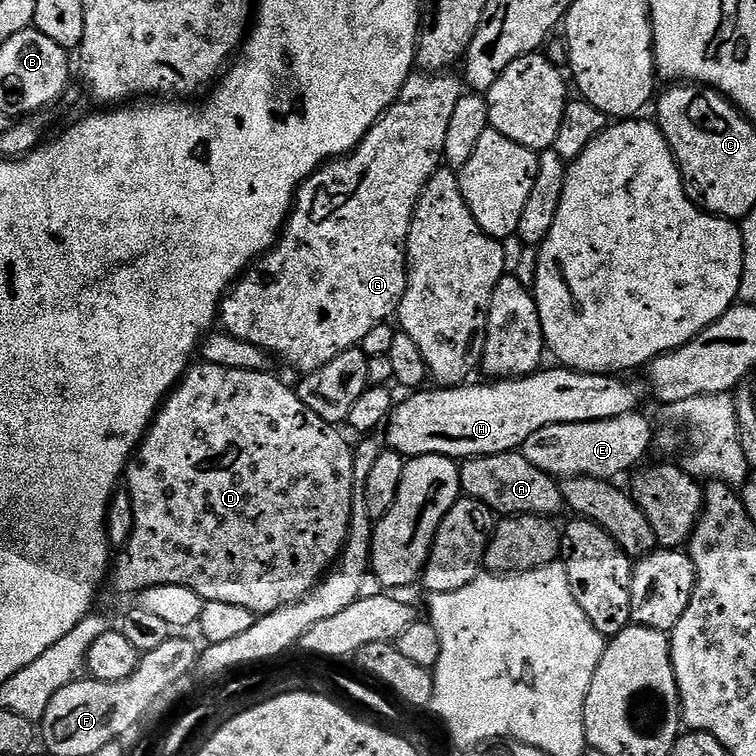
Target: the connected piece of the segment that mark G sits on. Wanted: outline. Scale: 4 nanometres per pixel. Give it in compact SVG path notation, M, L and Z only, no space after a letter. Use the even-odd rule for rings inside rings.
M413 74L409 76L398 94L396 103L389 106L379 122L364 136L363 142L347 156L329 160L301 184L294 197L294 207L288 214L288 222L276 244L245 271L221 300L218 320L223 331L242 342L248 342L261 348L263 352L269 354L277 352L278 355L285 356L300 371L300 374L307 374L326 366L326 362L338 358L338 354L363 345L363 340L383 320L388 320L391 316L393 319L397 315L408 285L408 235L412 225L412 215L416 212L416 203L420 201L420 195L424 193L424 187L428 185L437 168L441 167L446 146L446 129L450 126L450 114L454 114L454 106L458 106L458 98L466 92L461 77L452 75L456 74Z

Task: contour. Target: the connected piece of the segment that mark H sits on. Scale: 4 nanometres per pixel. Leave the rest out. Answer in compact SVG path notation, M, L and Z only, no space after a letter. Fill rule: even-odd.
M545 367L531 376L484 382L488 384L436 386L433 392L413 391L409 400L401 404L399 401L393 407L386 421L387 447L405 458L449 456L457 462L474 456L514 452L523 449L526 438L542 430L542 426L622 418L637 411L644 400L644 392L646 396L643 383L635 384L616 374L576 372L572 368L555 367Z

